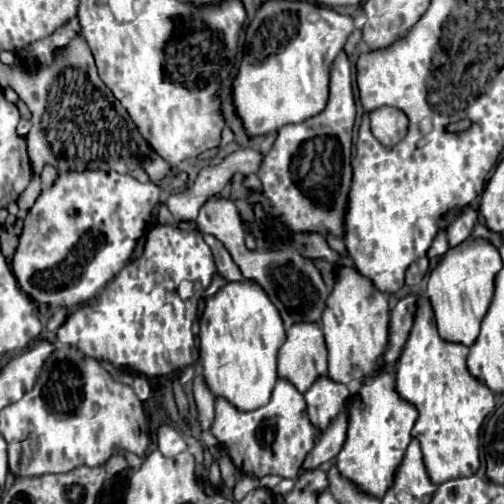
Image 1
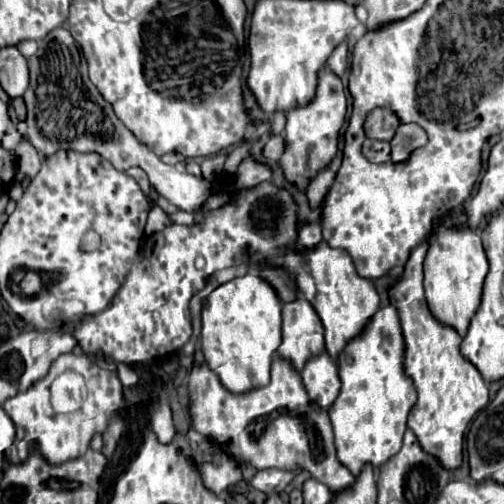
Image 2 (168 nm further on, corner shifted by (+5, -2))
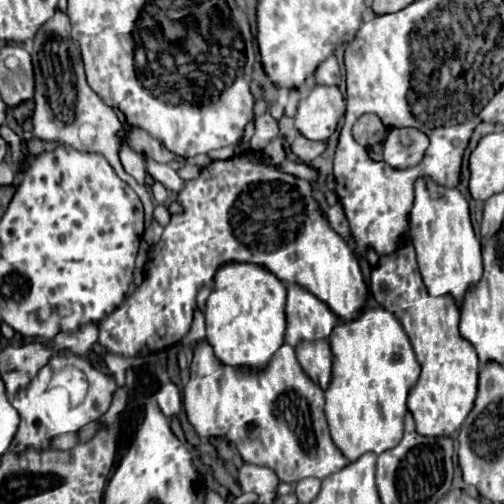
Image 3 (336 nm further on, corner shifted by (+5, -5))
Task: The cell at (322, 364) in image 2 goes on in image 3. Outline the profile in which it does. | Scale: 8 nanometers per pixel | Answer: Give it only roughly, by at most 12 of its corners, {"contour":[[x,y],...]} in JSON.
{"contour":[[328,340],[302,342],[296,356],[306,376],[326,390],[332,380]]}

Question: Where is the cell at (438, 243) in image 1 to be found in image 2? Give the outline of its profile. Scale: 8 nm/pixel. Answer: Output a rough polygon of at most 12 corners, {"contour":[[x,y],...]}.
{"contour":[[424,241],[388,289],[418,399],[408,427],[442,467],[488,403],[462,337],[428,309]]}

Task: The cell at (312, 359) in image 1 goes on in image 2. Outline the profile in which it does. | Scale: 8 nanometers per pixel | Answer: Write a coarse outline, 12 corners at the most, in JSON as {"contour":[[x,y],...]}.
{"contour":[[302,297],[282,307],[278,355],[296,369],[324,351],[324,327]]}

